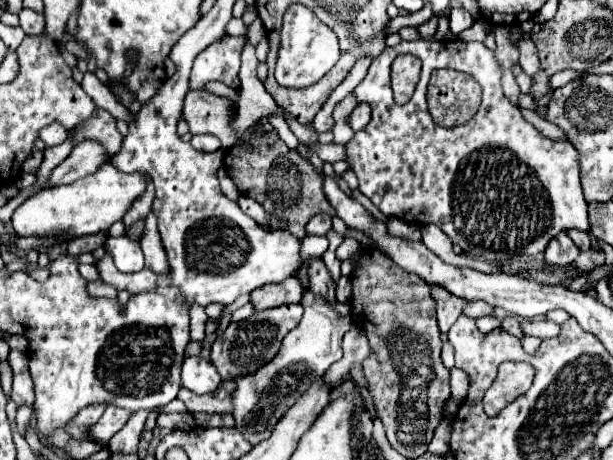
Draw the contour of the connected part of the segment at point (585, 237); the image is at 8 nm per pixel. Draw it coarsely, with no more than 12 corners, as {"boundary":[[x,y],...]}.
{"boundary":[[589,231],[567,233],[581,252],[590,249]]}

